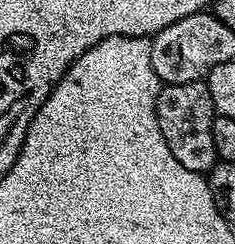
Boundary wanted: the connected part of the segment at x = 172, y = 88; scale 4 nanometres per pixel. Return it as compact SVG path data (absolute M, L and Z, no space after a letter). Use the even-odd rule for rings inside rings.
M205 79L167 84L158 91L156 118L160 134L164 134L164 142L168 142L168 150L176 157L176 162L180 162L186 170L206 174L219 163L216 142L212 142L215 115L210 86Z

